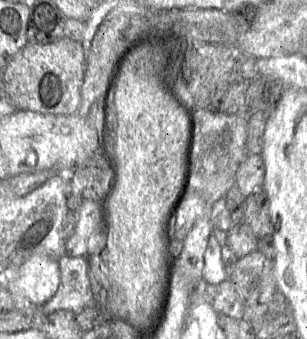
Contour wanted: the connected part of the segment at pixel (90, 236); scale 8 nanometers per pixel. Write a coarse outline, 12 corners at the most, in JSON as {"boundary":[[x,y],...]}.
{"boundary":[[83,199],[66,253],[84,257],[102,251],[95,245],[100,218],[99,202]]}

